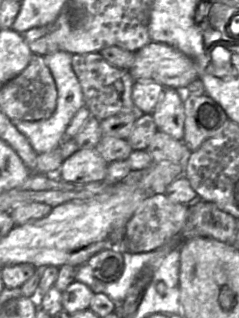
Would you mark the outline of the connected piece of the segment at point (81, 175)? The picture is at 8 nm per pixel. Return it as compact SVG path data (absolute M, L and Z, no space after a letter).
M95 148L79 149L63 161L56 175L67 183L101 183L105 179L108 164Z

